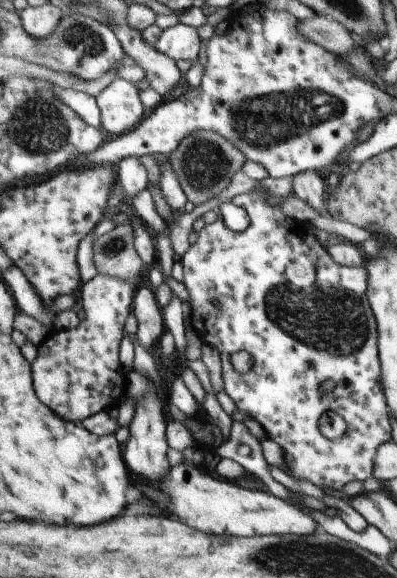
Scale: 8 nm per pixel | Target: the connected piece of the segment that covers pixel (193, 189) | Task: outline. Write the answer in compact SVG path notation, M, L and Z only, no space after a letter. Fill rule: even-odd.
M205 130L188 134L186 138L182 139L182 146L176 148L169 156L172 160L171 167L175 170L189 202L194 205L204 204L212 198L218 198L248 161L242 150L238 150L222 134Z

